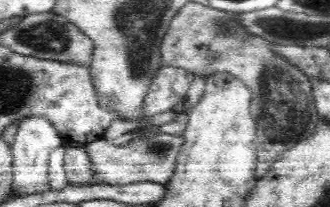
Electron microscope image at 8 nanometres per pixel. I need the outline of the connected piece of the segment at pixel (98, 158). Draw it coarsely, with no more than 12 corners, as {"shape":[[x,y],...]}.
{"shape":[[182,135],[84,146],[98,185],[168,185]]}

